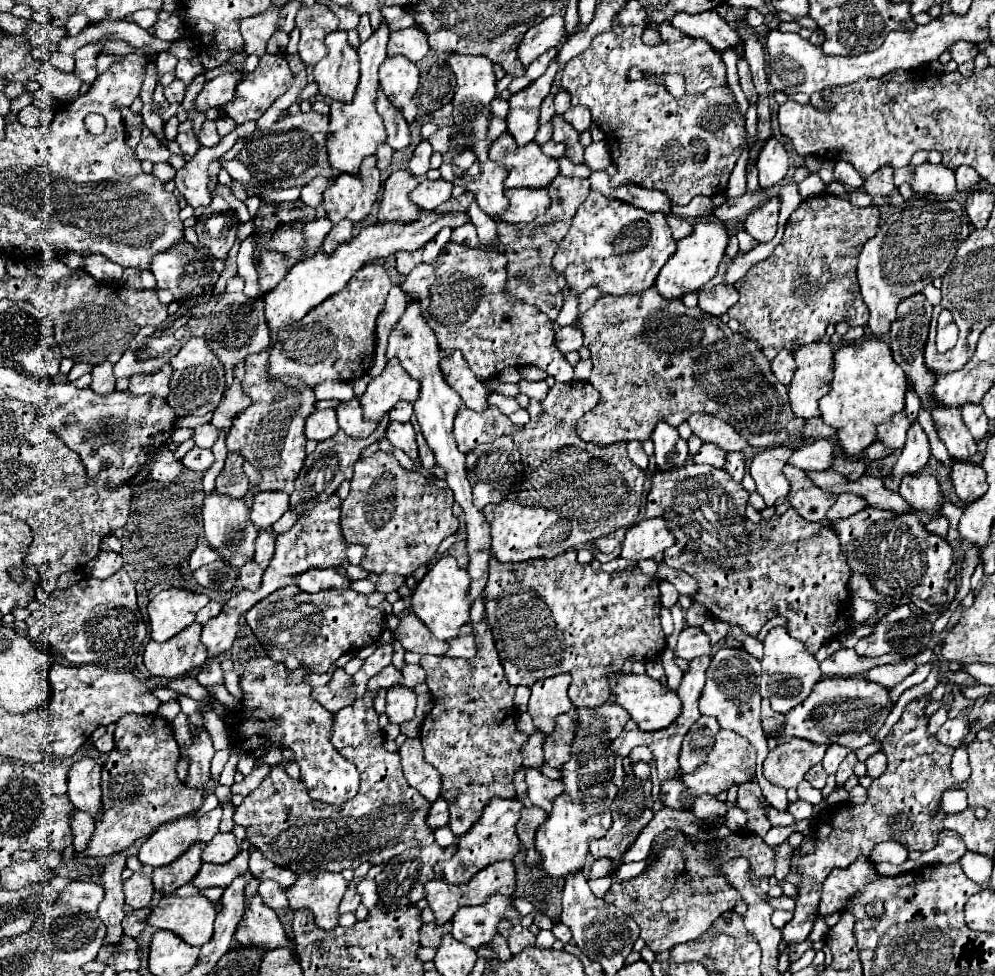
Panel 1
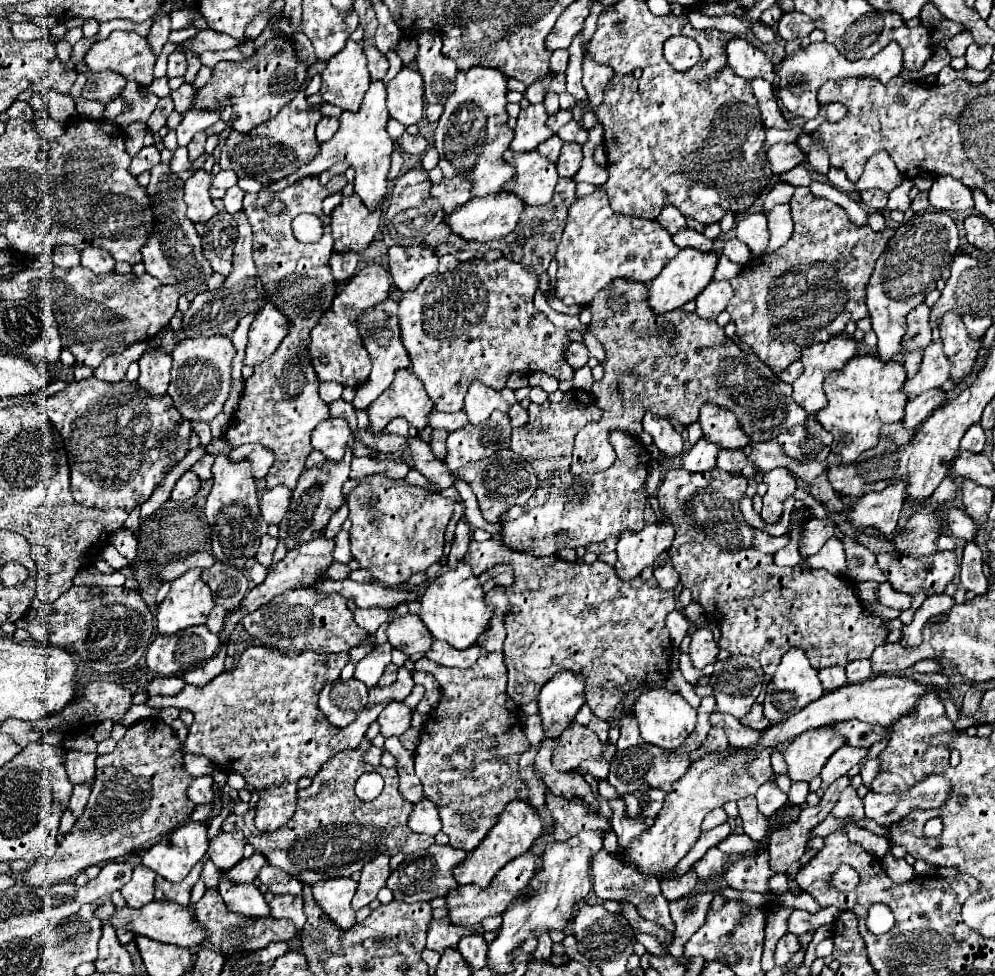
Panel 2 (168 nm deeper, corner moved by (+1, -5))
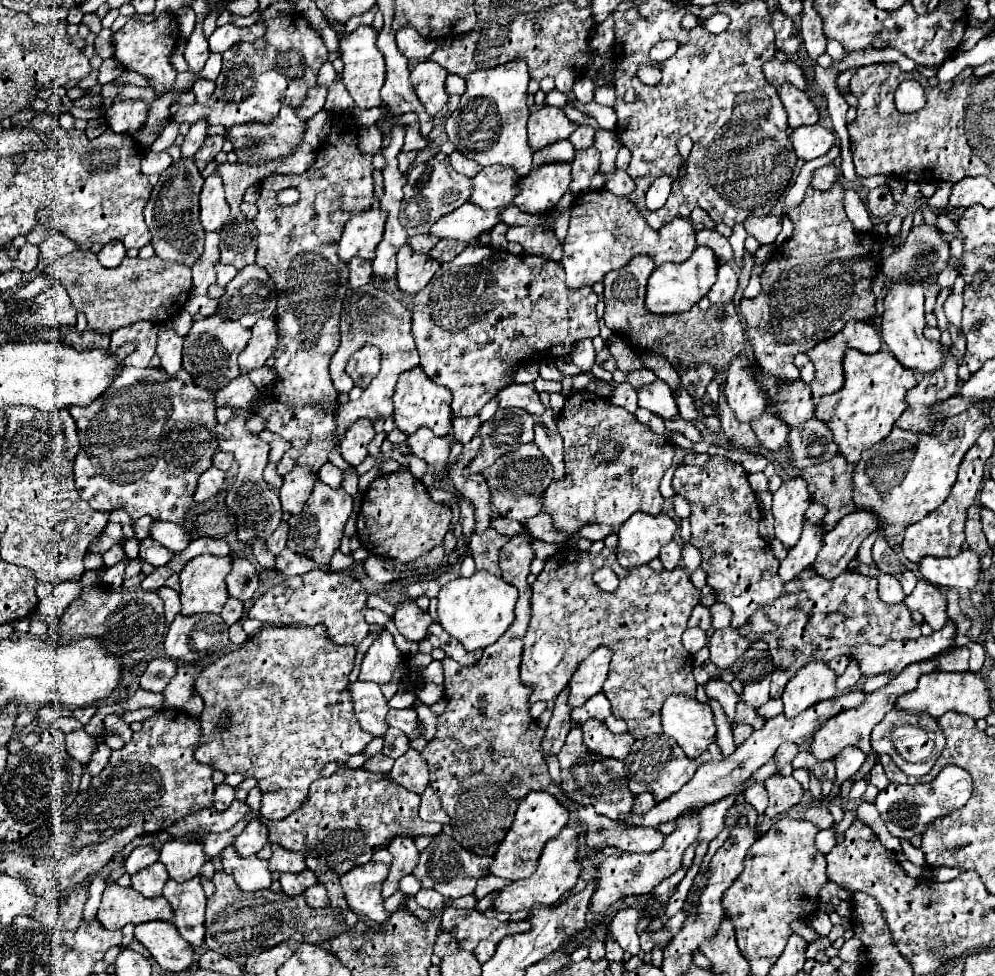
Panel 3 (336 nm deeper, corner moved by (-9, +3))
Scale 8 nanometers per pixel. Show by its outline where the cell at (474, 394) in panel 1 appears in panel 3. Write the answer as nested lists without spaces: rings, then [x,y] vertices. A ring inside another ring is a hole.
[[[512,383],[504,389],[500,389],[500,393],[496,393],[496,401],[500,407],[520,407],[534,415],[544,413],[544,405],[538,399],[538,393],[534,391],[532,385]]]

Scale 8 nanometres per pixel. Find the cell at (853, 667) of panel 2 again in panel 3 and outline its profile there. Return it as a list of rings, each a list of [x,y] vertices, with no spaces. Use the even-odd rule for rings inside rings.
[[[850,661],[850,665],[848,665],[848,669],[844,671],[844,675],[838,677],[838,689],[840,689],[840,693],[852,691],[854,687],[862,685],[866,679],[868,679],[868,677],[864,677],[864,675],[860,673],[860,665],[856,665],[856,661]]]

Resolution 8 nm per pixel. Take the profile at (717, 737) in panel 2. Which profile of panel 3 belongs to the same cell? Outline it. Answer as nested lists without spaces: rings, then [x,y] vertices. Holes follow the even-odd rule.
[[[736,725],[736,727],[732,729],[732,735],[734,735],[734,743],[736,743],[736,747],[742,745],[742,743],[750,737],[752,731],[754,731],[754,729],[752,729],[750,725]]]

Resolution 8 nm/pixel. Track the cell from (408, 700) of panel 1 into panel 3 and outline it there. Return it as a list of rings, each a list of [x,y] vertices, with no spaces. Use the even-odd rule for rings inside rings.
[[[412,707],[406,709],[390,709],[388,711],[388,725],[400,729],[408,739],[416,739],[422,735],[418,715]]]

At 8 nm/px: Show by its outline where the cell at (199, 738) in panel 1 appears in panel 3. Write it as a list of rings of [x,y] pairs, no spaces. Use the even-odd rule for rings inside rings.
[[[226,783],[216,785],[214,789],[214,809],[216,811],[224,811],[232,803],[232,799],[234,799],[234,789],[230,785]]]

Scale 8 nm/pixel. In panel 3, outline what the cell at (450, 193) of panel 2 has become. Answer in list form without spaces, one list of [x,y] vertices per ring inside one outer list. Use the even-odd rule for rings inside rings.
[[[504,165],[484,167],[478,175],[472,177],[472,197],[468,201],[482,209],[506,207],[518,193],[518,179],[520,177]]]

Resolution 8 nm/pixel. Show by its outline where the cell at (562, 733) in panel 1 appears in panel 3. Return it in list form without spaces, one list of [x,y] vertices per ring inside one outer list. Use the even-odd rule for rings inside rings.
[[[596,719],[584,721],[580,729],[586,749],[602,757],[614,757],[622,761],[634,743],[634,737],[630,733],[610,733],[608,727]]]

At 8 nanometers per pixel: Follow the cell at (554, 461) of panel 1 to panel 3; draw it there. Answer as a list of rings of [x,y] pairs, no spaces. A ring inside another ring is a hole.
[[[576,391],[566,397],[566,405],[558,417],[558,431],[564,439],[566,475],[544,491],[542,505],[558,531],[578,533],[584,525],[602,523],[620,527],[630,515],[642,511],[658,515],[662,511],[664,497],[660,495],[660,479],[672,463],[674,447],[666,435],[652,433],[632,413],[612,405],[606,397],[590,395],[588,391]],[[602,437],[610,437],[622,445],[618,461],[602,463],[602,471],[594,471],[592,455],[598,449]]]

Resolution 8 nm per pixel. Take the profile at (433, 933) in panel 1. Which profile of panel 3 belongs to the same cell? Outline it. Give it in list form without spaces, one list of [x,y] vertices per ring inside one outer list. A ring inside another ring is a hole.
[[[446,907],[442,915],[442,931],[450,933],[458,941],[458,949],[474,951],[478,941],[490,939],[498,943],[502,937],[510,933],[522,933],[528,931],[530,925],[526,921],[496,921],[486,919],[478,911],[462,911],[454,907]]]

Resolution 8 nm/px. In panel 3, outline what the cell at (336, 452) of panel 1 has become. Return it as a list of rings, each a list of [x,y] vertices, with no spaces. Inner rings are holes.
[[[316,481],[310,499],[306,501],[304,509],[300,511],[300,515],[292,515],[288,525],[288,547],[294,553],[300,555],[308,555],[312,557],[320,567],[328,567],[332,553],[340,547],[340,539],[342,539],[342,527],[348,521],[352,513],[352,497],[342,489],[332,489],[328,485],[324,485],[322,481]]]

